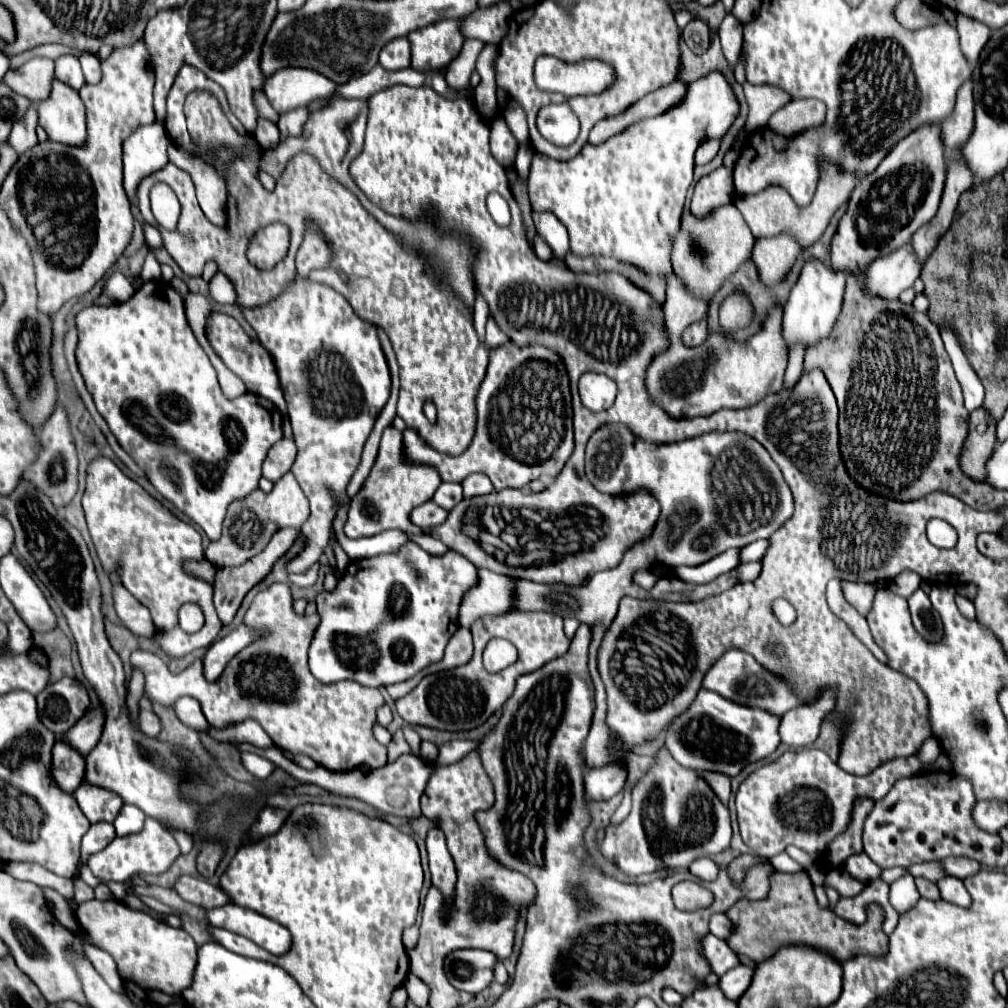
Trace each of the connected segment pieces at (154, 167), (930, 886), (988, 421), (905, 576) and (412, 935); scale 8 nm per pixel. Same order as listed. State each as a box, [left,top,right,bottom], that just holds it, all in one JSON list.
[[123,123,169,199],[915,877,941,901],[961,409,997,481],[889,573,921,597],[403,925,419,949]]

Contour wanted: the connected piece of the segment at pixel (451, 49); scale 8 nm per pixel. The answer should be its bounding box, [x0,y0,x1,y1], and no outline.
[409,19,463,71]

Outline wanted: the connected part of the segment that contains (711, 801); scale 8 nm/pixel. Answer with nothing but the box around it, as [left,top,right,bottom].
[605,747,729,875]

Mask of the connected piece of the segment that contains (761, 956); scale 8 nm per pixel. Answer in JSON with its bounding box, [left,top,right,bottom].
[725,871,887,963]

